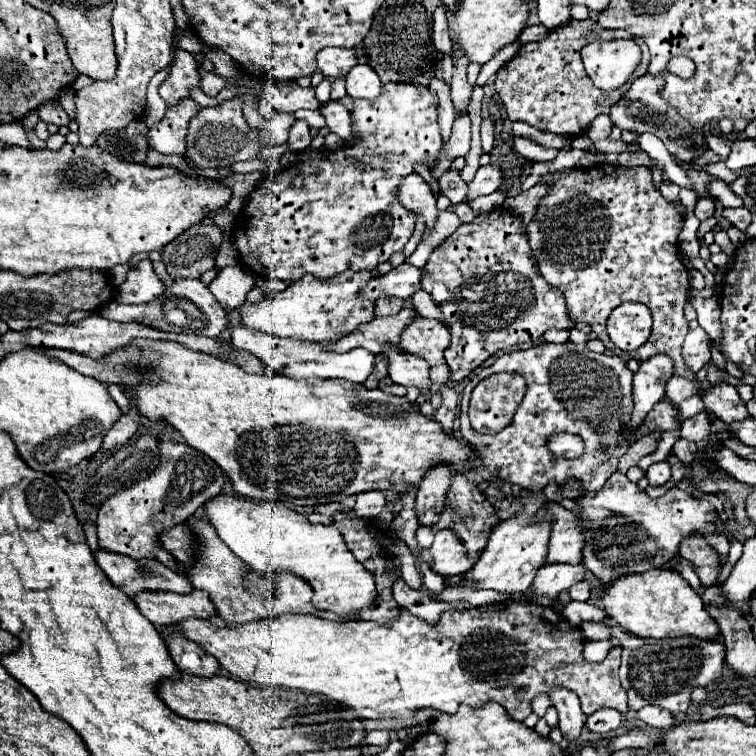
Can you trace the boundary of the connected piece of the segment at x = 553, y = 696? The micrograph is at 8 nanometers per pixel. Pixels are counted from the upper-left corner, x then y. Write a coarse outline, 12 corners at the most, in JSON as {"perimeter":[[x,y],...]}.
{"perimeter":[[570,689],[548,693],[558,711],[560,731],[570,743],[578,741],[586,715]]}

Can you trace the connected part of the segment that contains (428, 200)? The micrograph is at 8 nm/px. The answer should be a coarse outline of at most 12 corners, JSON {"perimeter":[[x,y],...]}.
{"perimeter":[[418,173],[402,177],[396,197],[424,219],[430,235],[438,217],[436,197]]}

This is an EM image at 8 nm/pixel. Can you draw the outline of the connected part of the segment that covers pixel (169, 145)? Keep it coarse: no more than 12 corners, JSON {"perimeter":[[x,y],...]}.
{"perimeter":[[180,101],[148,131],[150,149],[184,155],[186,129],[200,105]]}

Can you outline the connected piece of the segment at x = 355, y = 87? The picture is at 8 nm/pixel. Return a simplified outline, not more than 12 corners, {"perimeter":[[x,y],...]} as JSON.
{"perimeter":[[358,63],[346,75],[352,99],[374,99],[380,77],[370,65]]}

